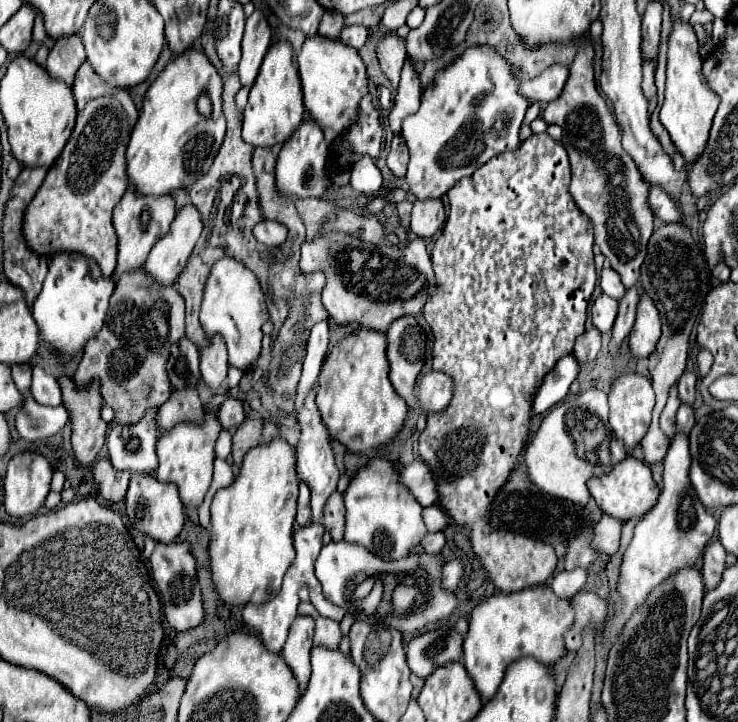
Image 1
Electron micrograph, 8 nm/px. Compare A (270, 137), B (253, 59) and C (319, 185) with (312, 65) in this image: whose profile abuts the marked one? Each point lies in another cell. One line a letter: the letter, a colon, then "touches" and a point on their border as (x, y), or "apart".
A: touches (300, 85)
B: apart
C: touches (320, 129)

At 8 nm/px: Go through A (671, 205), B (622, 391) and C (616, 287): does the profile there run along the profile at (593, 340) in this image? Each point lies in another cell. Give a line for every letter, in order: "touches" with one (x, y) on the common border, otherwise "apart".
A: apart
B: apart
C: apart

